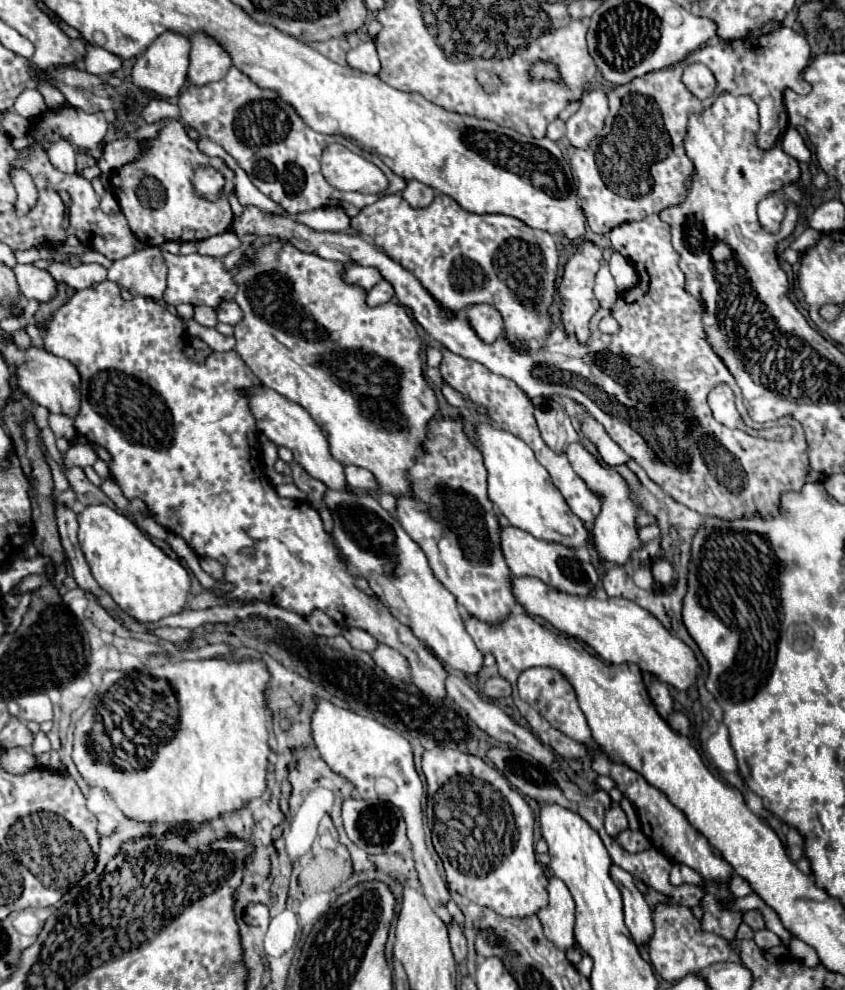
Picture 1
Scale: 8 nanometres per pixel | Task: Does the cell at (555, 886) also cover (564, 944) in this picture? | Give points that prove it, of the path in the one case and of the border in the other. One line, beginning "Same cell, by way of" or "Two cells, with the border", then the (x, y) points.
Same cell, by way of (558, 915)

